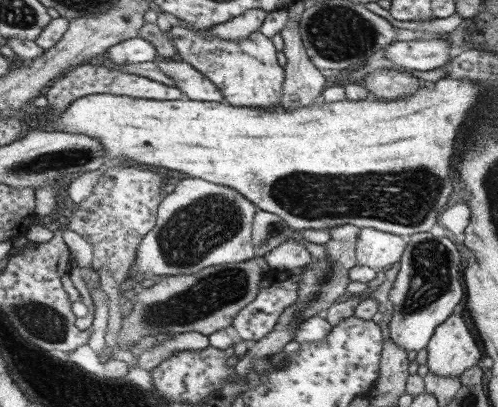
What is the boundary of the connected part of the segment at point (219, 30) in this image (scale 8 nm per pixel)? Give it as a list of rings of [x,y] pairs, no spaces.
[[[257,8],[249,9],[248,12],[233,17],[232,20],[201,31],[205,31],[207,35],[213,35],[213,37],[219,39],[245,40],[245,37],[252,36],[253,32],[257,32],[261,20],[265,18],[265,13],[264,10]]]

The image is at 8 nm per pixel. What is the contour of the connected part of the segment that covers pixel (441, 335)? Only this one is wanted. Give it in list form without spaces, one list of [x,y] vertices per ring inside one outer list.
[[[453,314],[435,327],[427,341],[429,371],[443,377],[458,377],[479,360],[481,350],[461,314]]]

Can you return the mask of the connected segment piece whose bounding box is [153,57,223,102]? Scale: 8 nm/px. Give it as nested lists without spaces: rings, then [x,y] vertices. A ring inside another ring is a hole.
[[[157,57],[155,66],[167,76],[173,78],[177,90],[183,92],[183,97],[196,101],[222,102],[219,89],[198,70],[183,61],[174,61],[171,58]]]

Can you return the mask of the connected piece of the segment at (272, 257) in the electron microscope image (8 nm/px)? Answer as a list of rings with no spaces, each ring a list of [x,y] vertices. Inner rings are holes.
[[[298,237],[276,244],[261,257],[268,263],[270,270],[277,271],[298,271],[313,261],[309,251],[300,244]]]

